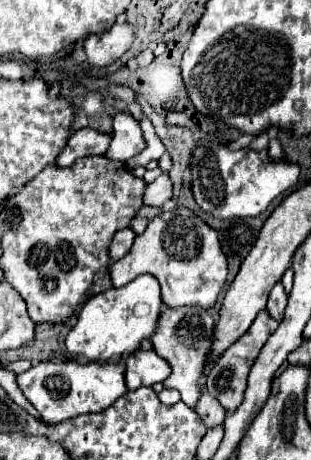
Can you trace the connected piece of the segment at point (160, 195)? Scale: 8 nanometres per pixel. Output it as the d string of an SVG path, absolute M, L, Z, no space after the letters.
M163 173L153 183L145 187L145 205L161 207L167 199L171 199L171 179Z

